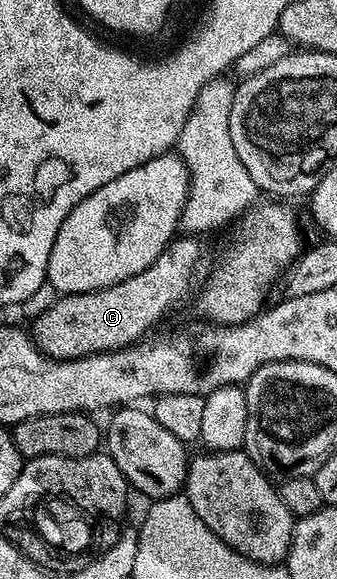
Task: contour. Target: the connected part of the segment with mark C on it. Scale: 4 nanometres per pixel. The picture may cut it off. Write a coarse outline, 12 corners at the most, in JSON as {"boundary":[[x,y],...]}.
{"boundary":[[194,236],[103,290],[33,319],[56,362],[143,341],[207,273]]}

